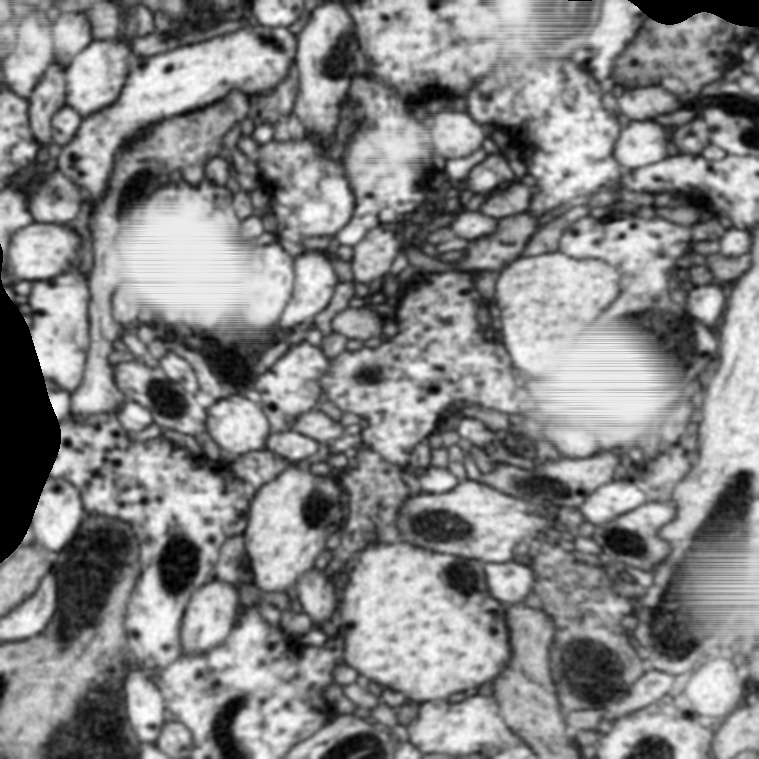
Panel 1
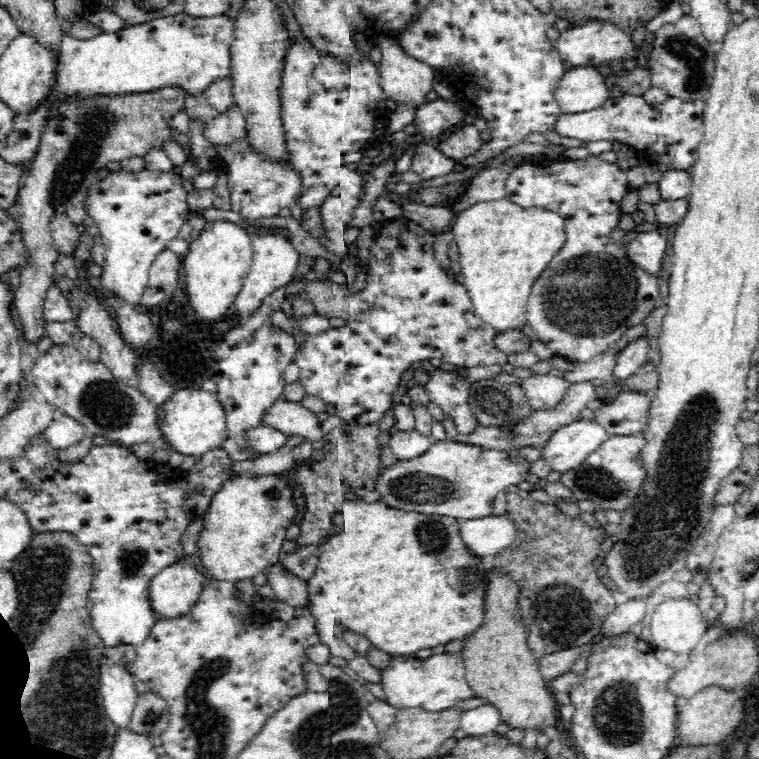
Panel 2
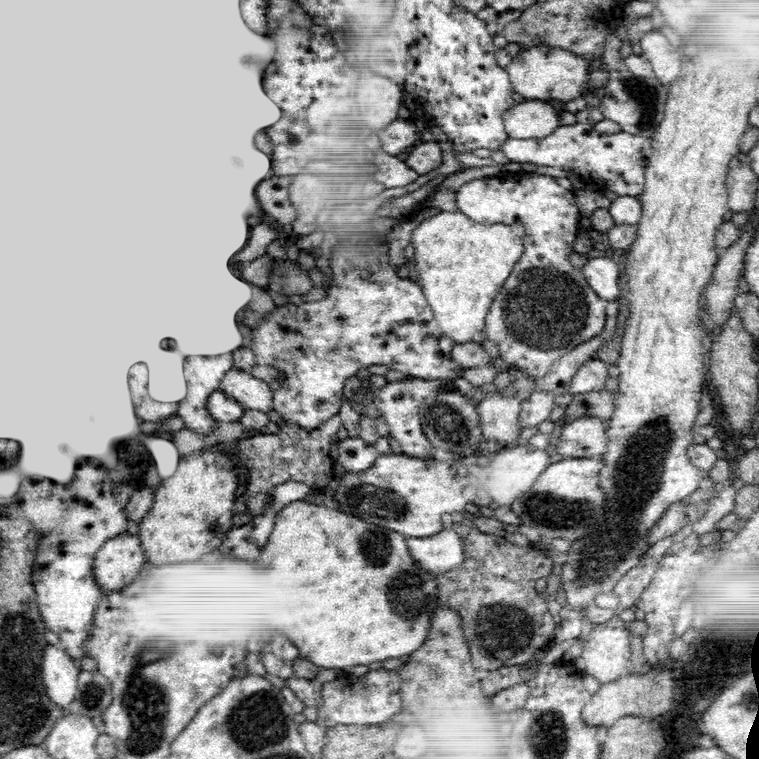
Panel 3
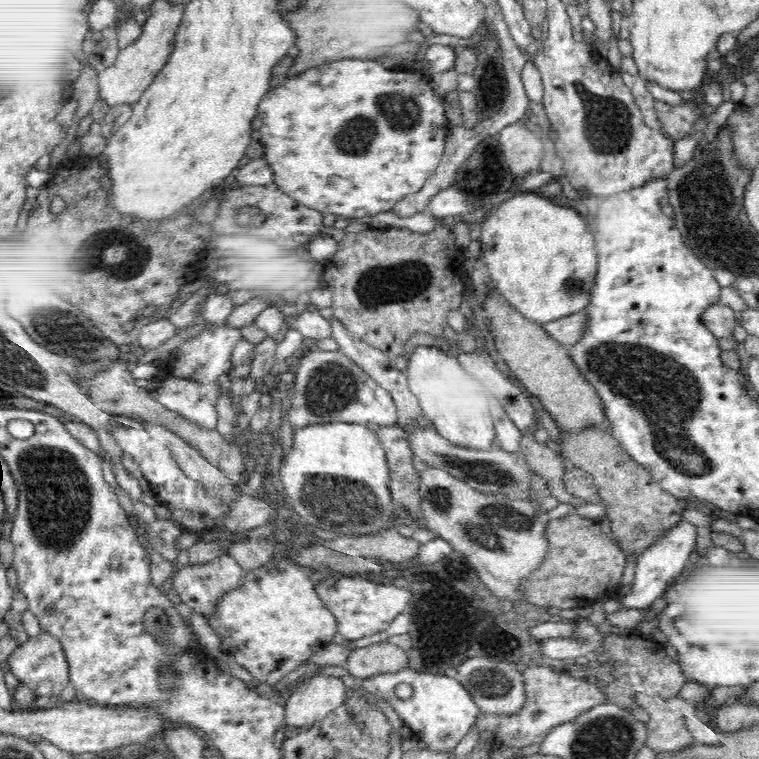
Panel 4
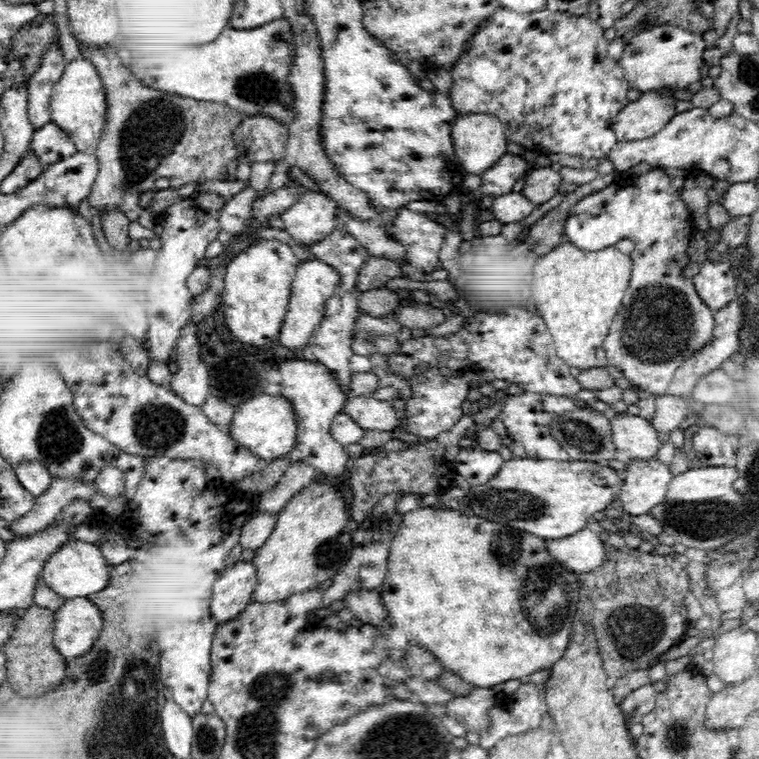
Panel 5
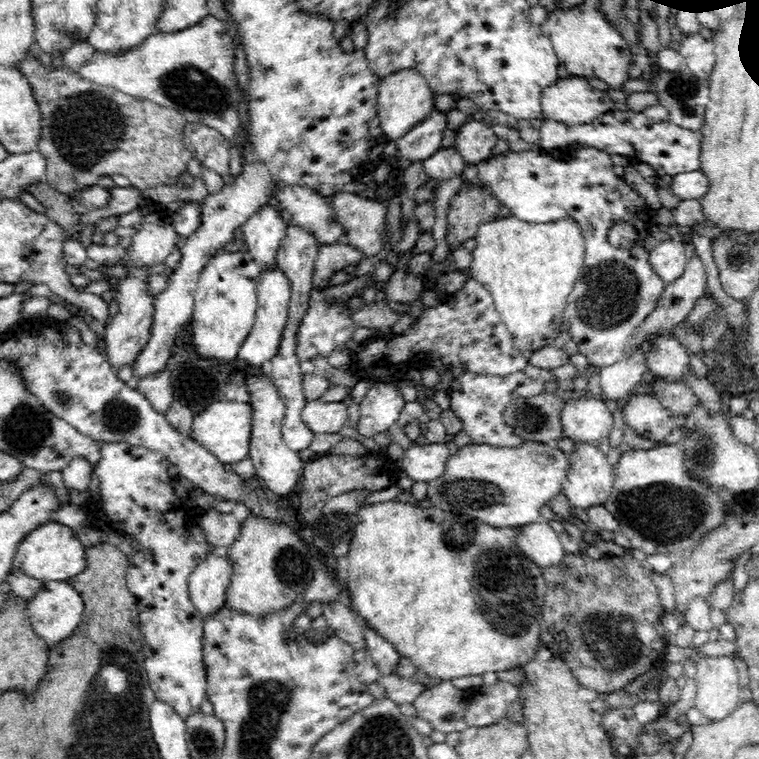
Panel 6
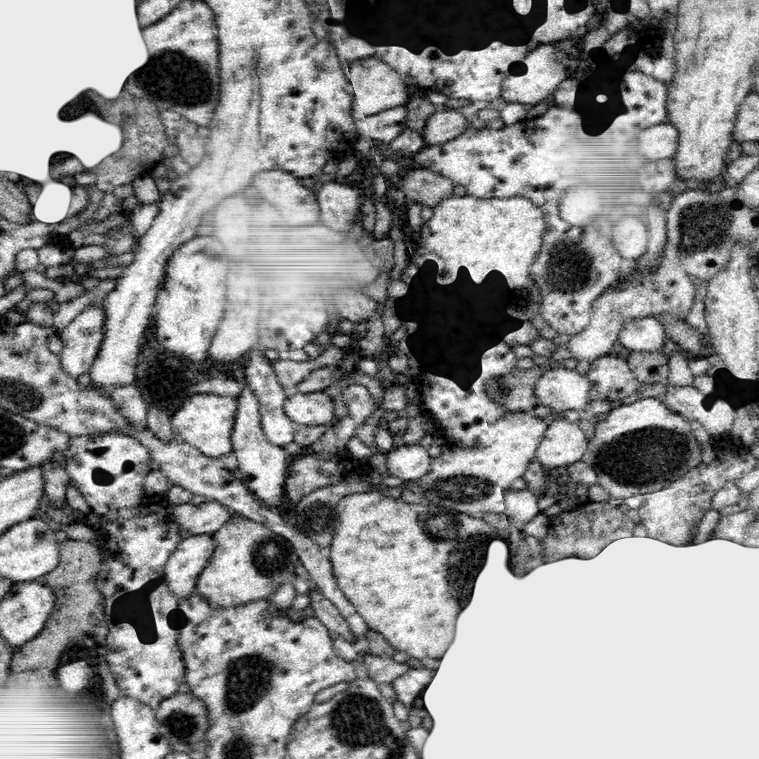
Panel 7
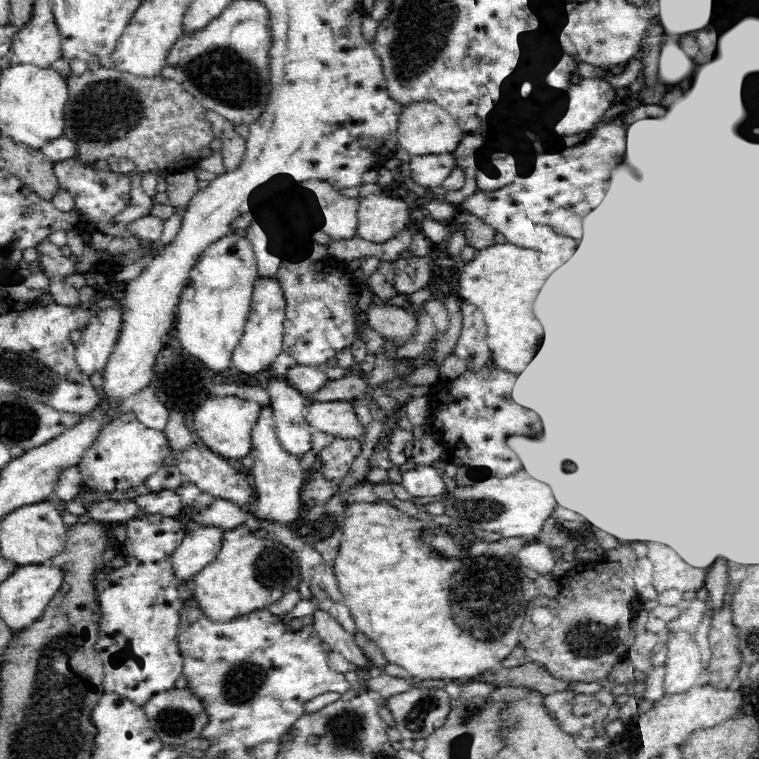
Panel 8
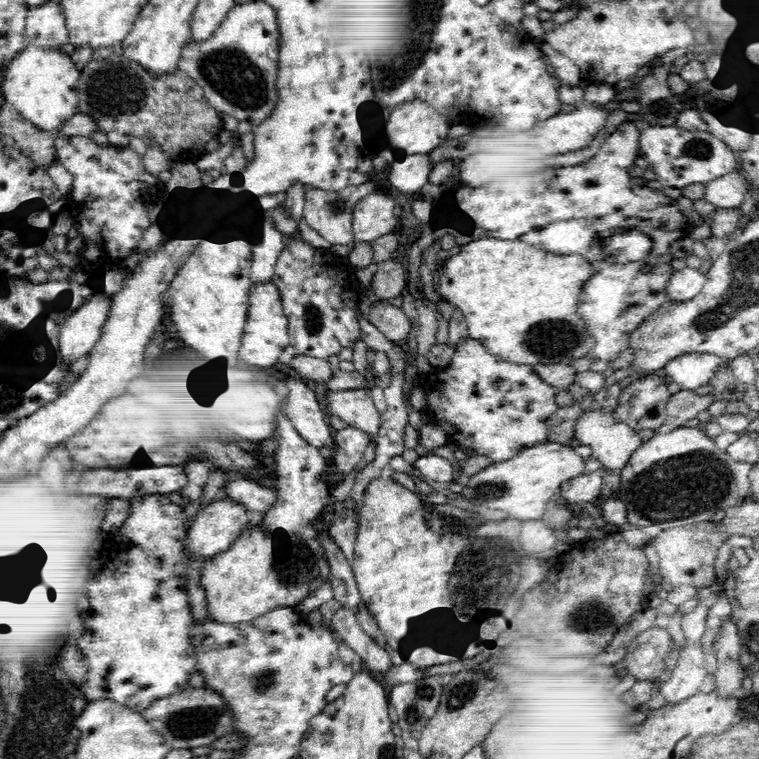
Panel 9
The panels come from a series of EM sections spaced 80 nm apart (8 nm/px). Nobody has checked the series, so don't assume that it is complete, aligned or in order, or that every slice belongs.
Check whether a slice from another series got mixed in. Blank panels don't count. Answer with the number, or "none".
4

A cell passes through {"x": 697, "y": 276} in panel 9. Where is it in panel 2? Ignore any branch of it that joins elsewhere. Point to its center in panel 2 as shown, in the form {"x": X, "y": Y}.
{"x": 647, "y": 250}

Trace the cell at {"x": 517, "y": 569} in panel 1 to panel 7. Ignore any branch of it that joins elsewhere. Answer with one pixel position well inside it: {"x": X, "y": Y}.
{"x": 521, "y": 507}

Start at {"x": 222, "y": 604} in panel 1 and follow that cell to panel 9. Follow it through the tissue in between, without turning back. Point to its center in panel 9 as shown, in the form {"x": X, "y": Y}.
{"x": 220, "y": 525}

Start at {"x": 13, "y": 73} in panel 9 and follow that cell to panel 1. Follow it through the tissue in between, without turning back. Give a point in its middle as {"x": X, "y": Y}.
{"x": 96, "y": 76}

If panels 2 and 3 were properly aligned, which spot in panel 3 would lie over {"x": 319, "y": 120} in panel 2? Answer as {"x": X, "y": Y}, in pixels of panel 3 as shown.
{"x": 300, "y": 97}

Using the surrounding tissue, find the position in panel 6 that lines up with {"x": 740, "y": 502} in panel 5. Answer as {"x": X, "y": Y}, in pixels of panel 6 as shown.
{"x": 682, "y": 493}

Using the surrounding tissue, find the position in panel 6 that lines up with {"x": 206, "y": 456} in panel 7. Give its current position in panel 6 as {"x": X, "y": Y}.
{"x": 228, "y": 462}

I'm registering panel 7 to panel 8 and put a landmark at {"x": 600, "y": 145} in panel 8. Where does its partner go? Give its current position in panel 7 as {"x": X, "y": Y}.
{"x": 559, "y": 115}

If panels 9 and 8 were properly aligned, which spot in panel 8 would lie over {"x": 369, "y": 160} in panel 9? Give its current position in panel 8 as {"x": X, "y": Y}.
{"x": 381, "y": 159}

